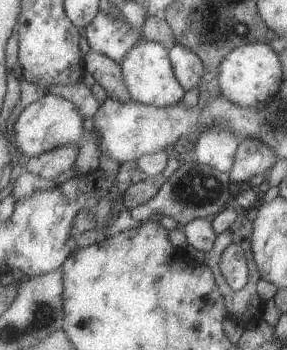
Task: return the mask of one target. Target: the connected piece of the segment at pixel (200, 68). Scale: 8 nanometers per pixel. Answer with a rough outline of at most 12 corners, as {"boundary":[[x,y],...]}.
{"boundary":[[177,43],[170,58],[181,85],[200,89],[206,74],[204,60]]}

